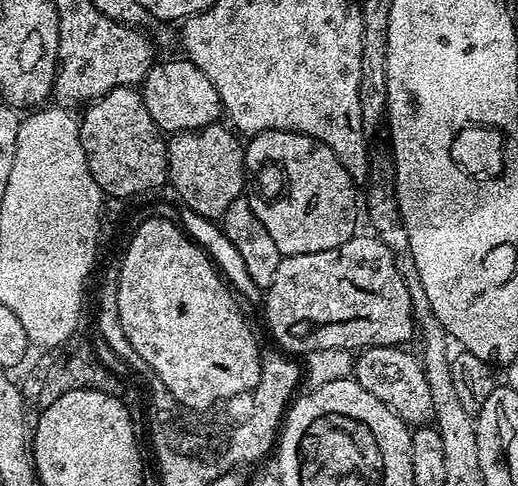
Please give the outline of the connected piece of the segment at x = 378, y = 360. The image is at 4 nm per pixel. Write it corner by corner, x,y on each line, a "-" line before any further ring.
397,345
365,348
357,355
352,374
364,390
378,398
409,427
425,427
435,419
434,400
419,357
408,350

